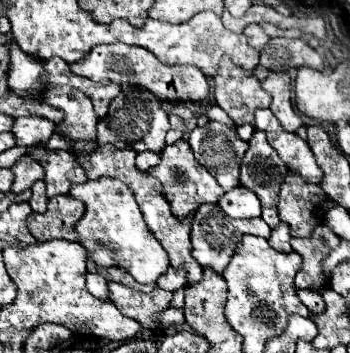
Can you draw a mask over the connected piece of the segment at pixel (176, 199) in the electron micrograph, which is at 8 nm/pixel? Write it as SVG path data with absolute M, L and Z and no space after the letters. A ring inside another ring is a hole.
M179 139L177 143L163 147L161 161L159 161L157 167L151 167L151 175L161 181L165 199L169 201L171 213L177 219L185 219L185 217L193 215L205 203L217 203L219 197L225 193L223 187L219 187L217 179L203 165L199 165L195 161L193 151L191 151L191 147L185 139Z

